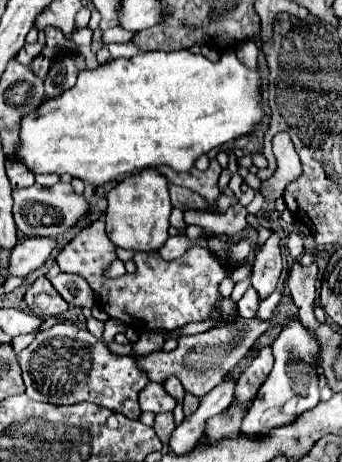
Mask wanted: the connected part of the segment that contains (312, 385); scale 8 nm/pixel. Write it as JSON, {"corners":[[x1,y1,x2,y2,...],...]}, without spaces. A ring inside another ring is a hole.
{"corners":[[289,317,287,325,279,333,279,337,271,345,275,365,261,385,261,391,253,405,249,407,247,415,243,417,241,429,245,433,261,433,273,427,283,427,285,423,293,423,297,415,307,409,313,409,319,403,319,373,317,365,321,361,321,345,319,339,311,329,307,329,299,317]]}

